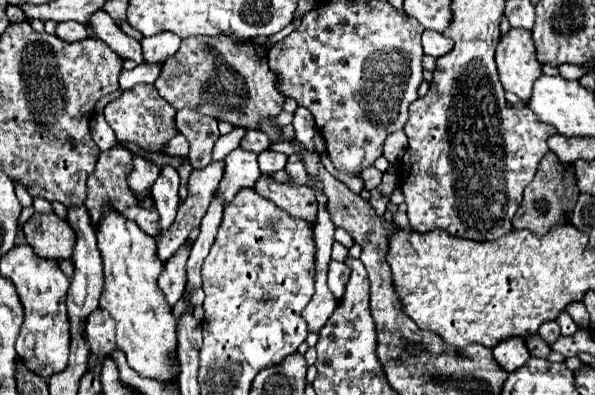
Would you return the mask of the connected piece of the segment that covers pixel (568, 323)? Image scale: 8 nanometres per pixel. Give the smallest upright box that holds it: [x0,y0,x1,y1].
[557,311,577,335]

